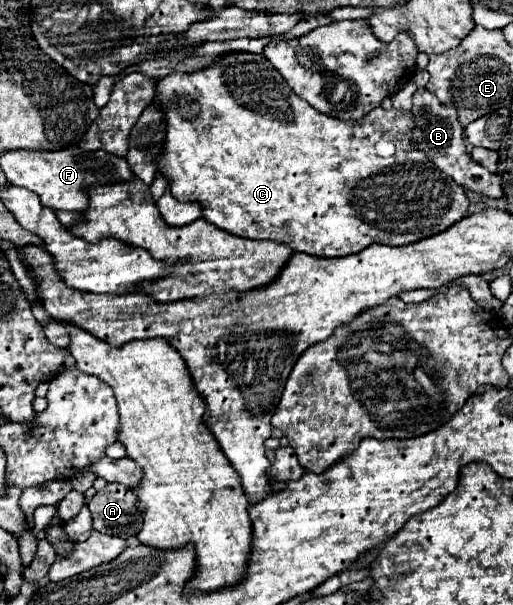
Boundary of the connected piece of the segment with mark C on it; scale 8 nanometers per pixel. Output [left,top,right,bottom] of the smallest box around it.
[152,53,468,257]

